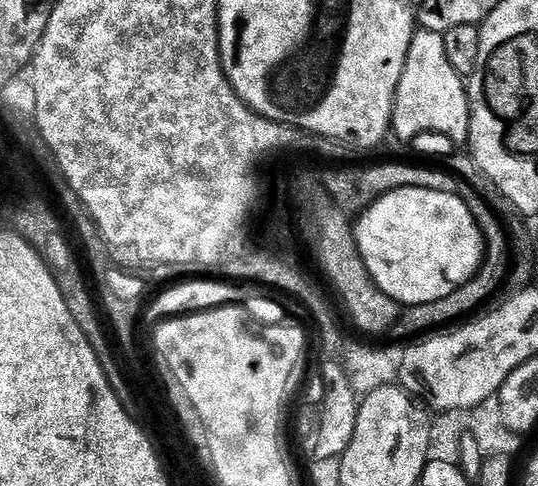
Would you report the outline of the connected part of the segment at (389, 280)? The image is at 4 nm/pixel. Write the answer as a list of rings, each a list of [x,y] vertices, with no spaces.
[[[405,187],[379,196],[361,212],[353,224],[355,244],[374,284],[388,297],[407,308],[440,301],[460,285],[473,278],[482,263],[482,231],[476,225],[466,202],[452,193],[436,189]]]

